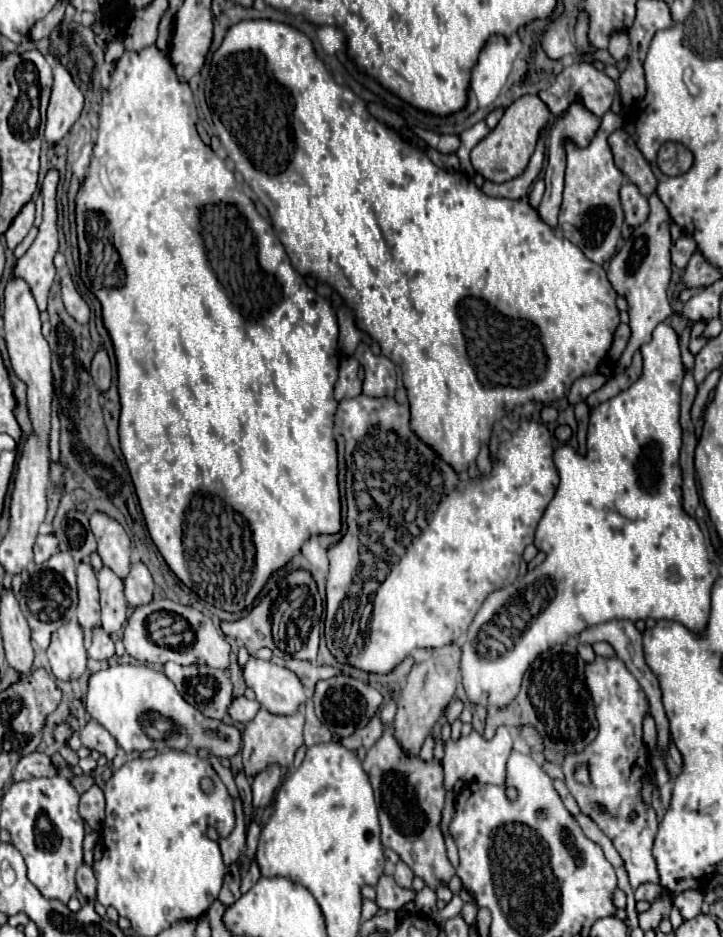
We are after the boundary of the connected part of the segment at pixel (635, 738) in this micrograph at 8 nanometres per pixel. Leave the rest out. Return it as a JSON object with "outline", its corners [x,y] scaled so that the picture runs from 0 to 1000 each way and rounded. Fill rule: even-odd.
{"outline":[[[824,701],[822,708],[813,708],[811,731],[824,752],[830,780],[827,787],[802,806],[783,806],[777,816],[783,827],[783,838],[791,851],[799,855],[802,866],[819,872],[824,880],[849,900],[852,908],[863,917],[874,949],[880,949],[888,942],[910,942],[913,938],[902,912],[902,900],[910,887],[910,874],[902,859],[891,859],[885,853],[888,831],[899,823],[896,801],[888,791],[888,767],[896,761],[893,742],[885,735],[877,720],[866,714],[866,710],[855,701],[846,703]],[[802,814],[813,819],[819,831],[813,840],[805,840],[794,831],[794,821]],[[874,866],[880,866],[877,874],[871,874]]]}

